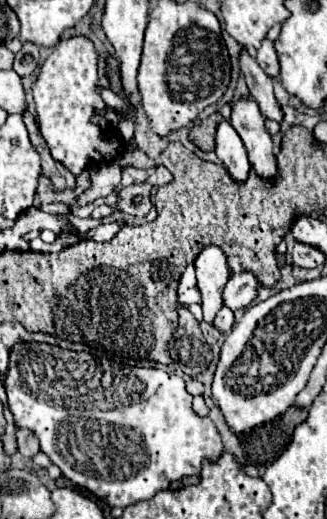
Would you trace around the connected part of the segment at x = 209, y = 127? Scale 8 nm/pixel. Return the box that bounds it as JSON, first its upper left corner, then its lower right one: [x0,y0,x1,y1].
[190,112,222,150]

